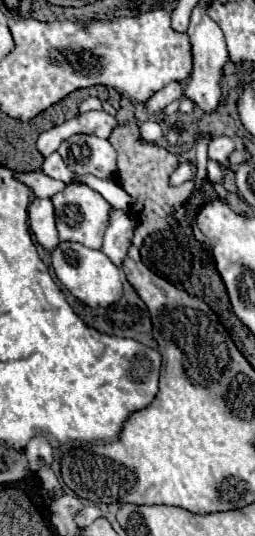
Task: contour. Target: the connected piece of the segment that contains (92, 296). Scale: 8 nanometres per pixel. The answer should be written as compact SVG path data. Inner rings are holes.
M60 243L52 251L52 267L60 283L88 307L108 307L122 295L120 269L98 249L90 249L80 243Z

